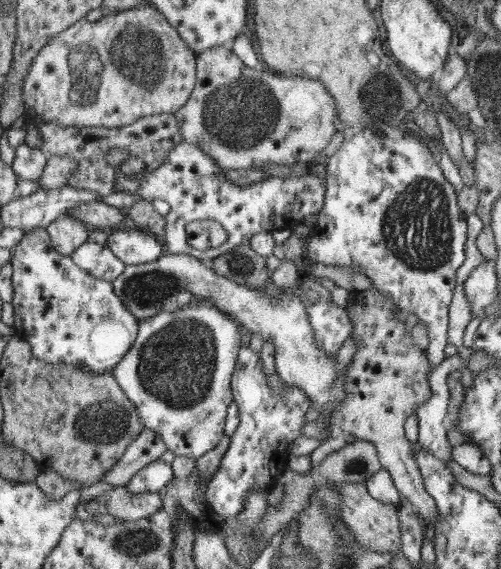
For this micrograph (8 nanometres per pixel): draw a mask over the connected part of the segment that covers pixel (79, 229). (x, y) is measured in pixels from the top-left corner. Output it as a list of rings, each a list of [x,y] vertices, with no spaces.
[[[67,214],[50,223],[46,229],[52,237],[53,247],[65,256],[77,251],[88,237],[84,223],[70,218]]]

